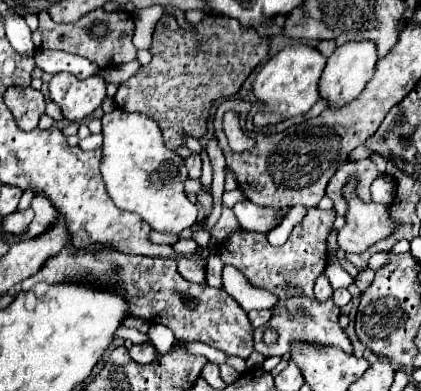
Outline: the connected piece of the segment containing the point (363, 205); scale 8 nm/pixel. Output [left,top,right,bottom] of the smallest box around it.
[338,176,398,254]

